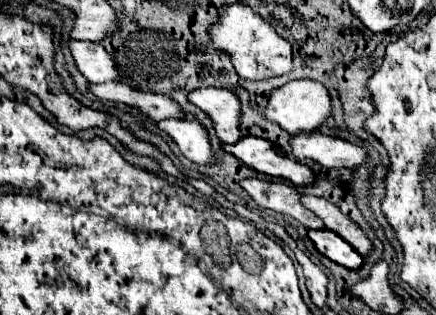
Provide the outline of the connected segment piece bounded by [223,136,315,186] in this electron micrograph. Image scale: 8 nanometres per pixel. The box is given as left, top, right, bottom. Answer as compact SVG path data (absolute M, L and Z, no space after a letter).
M243 136L235 144L223 144L223 152L233 154L237 160L241 160L247 168L255 172L285 178L297 186L305 186L315 180L315 174L305 164L289 158L281 152L279 146L267 142L265 138Z

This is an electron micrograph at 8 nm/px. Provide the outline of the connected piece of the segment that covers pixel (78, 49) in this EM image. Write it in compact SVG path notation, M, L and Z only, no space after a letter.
M69 40L69 50L75 60L77 70L95 84L119 80L119 72L115 70L115 60L103 50L101 44Z

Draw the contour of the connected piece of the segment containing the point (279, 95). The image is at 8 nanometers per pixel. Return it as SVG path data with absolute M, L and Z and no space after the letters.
M291 80L291 82L283 84L281 88L275 88L269 94L269 102L267 102L267 108L263 112L263 116L267 120L277 122L289 134L315 132L321 124L327 122L329 114L331 114L329 94L327 94L325 86L315 82L315 80Z

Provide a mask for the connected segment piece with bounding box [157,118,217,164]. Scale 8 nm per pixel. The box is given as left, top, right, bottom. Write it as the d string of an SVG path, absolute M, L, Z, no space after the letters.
M163 120L157 122L157 128L163 130L173 138L173 142L179 146L181 154L197 164L213 164L217 162L217 156L211 152L209 136L205 128L195 120Z

